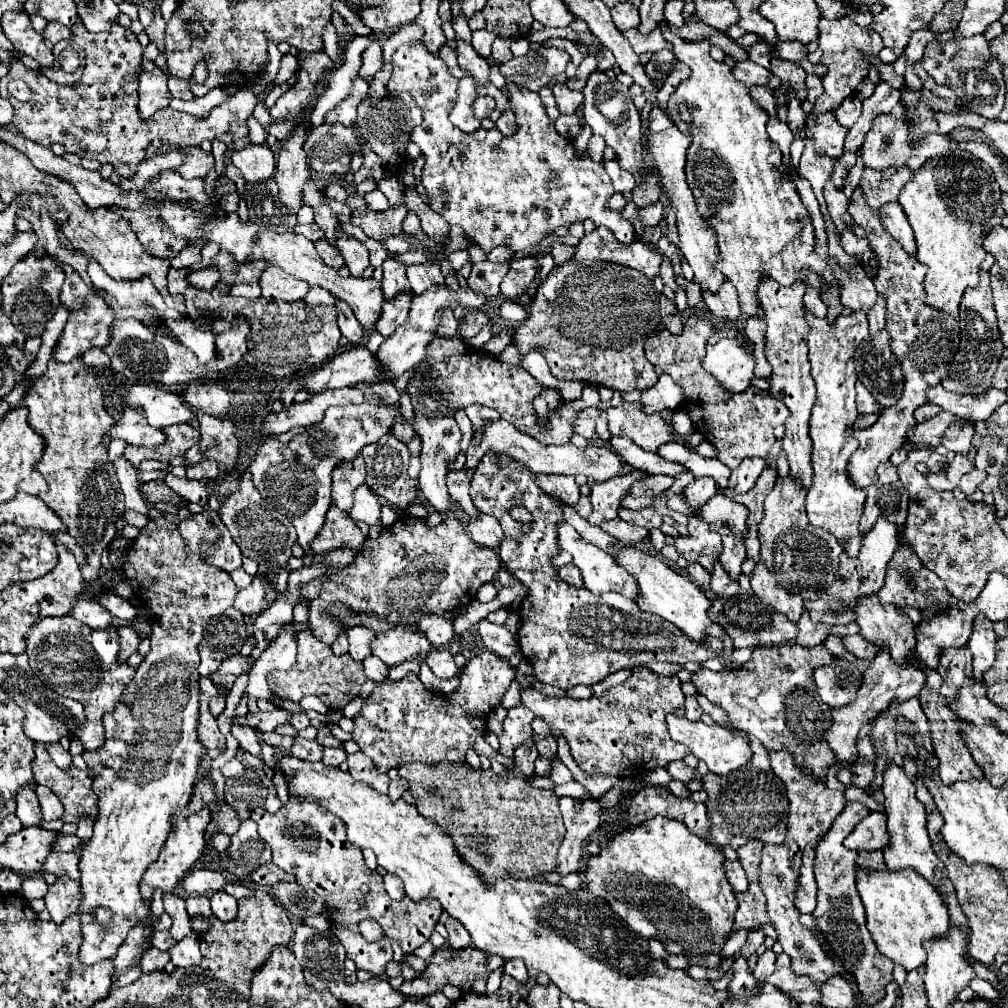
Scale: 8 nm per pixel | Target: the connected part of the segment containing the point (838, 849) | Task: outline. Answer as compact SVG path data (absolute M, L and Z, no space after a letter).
M848 801L836 823L830 827L828 835L818 843L816 847L816 859L814 859L814 877L818 885L818 905L814 911L816 927L822 931L822 935L828 939L832 951L842 959L844 969L850 971L856 979L856 987L862 995L862 1005L872 1007L884 997L884 987L892 981L892 959L880 955L876 949L876 943L872 941L870 931L866 929L866 917L864 917L864 905L860 901L860 895L856 891L856 873L854 863L858 857L858 851L850 851L842 845L846 835L852 831L860 819L868 817L870 809L858 801Z

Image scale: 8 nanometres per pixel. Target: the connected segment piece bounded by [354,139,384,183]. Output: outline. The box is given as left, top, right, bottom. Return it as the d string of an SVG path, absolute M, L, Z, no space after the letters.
M360 139L360 147L362 147L362 153L364 153L364 163L362 163L360 171L354 175L354 183L364 181L366 177L374 177L374 181L378 183L382 179L382 175L384 175L382 159L374 151L370 151L368 143L364 143L362 139Z

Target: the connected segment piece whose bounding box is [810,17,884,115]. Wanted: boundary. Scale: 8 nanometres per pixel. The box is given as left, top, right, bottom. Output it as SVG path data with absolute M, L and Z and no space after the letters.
M850 17L840 19L820 19L820 39L818 47L822 49L820 65L826 65L826 73L820 77L824 85L824 93L816 99L810 115L820 115L826 111L834 111L840 107L840 103L854 93L854 89L866 79L868 75L868 57L872 53L878 53L884 45L880 35L872 27L860 27Z

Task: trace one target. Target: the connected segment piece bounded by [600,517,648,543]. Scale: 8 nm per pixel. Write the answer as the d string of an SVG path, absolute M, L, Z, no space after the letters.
M620 517L610 519L610 521L604 521L600 527L602 527L602 531L606 531L608 535L616 537L622 543L636 543L636 541L642 541L644 537L648 537L648 529L630 525L626 521L622 521Z

